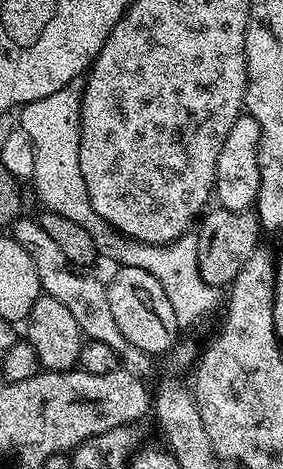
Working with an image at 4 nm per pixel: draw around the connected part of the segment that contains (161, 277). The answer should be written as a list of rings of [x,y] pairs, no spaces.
[[[84,78],[70,80],[66,88],[58,88],[58,92],[50,92],[50,96],[42,96],[42,100],[28,102],[18,110],[18,126],[33,142],[34,172],[30,179],[36,185],[36,194],[45,211],[52,211],[74,220],[82,228],[86,228],[93,237],[97,255],[101,259],[109,258],[117,267],[129,266],[142,268],[142,272],[150,272],[158,284],[162,284],[162,292],[166,292],[166,300],[174,304],[174,316],[177,327],[196,326],[207,314],[212,314],[222,306],[222,290],[219,286],[206,284],[202,280],[202,272],[198,272],[198,248],[195,233],[183,234],[165,246],[155,246],[139,242],[133,238],[125,238],[111,226],[105,224],[92,211],[92,205],[86,192],[86,180],[82,180],[82,164],[80,163],[80,95],[84,92]]]

